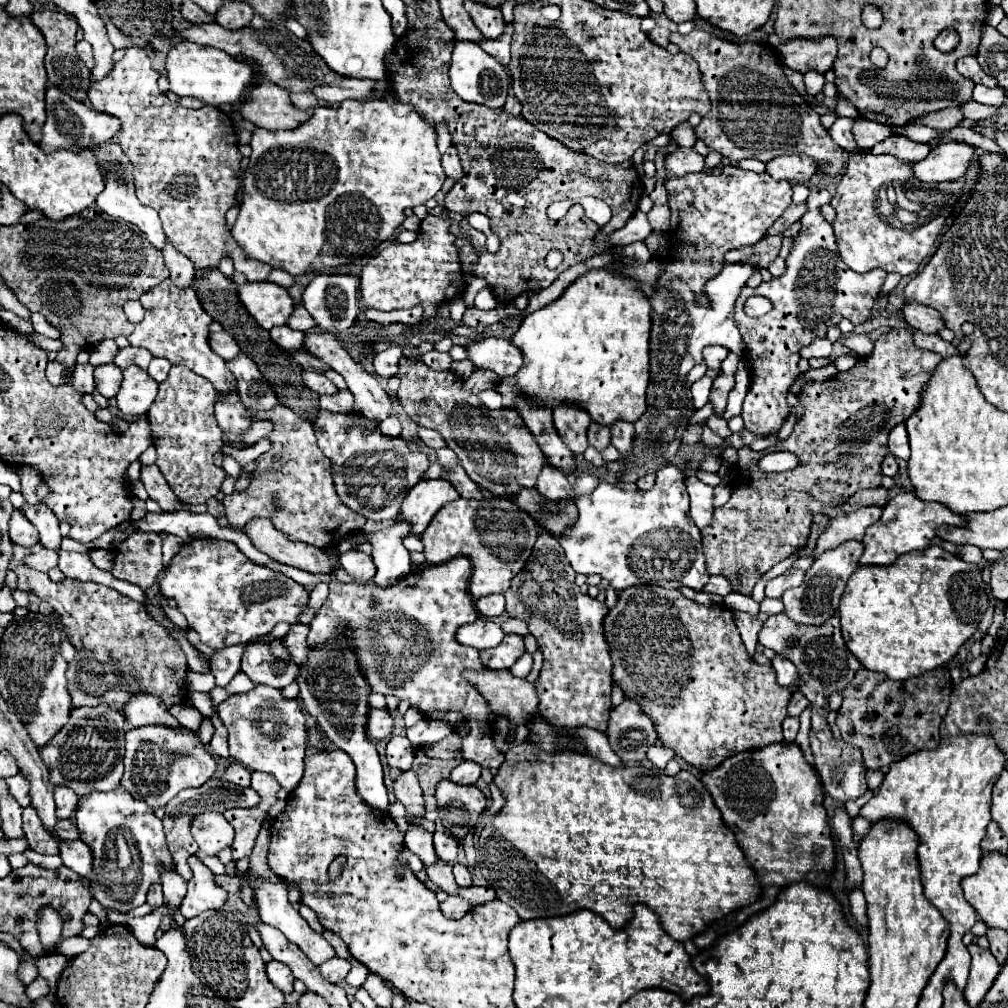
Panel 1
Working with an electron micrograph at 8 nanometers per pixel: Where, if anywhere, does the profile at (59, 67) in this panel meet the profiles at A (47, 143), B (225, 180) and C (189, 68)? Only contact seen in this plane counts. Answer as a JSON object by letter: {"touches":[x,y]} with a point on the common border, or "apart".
{"A":{"touches":[67,94]},"B":{"touches":[88,91]},"C":"apart"}

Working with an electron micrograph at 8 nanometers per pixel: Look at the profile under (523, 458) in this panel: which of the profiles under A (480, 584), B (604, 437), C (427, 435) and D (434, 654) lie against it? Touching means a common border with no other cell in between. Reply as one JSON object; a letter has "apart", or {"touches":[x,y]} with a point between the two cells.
{"A":{"touches":[497,496]},"B":"apart","C":{"touches":[433,429]},"D":"apart"}

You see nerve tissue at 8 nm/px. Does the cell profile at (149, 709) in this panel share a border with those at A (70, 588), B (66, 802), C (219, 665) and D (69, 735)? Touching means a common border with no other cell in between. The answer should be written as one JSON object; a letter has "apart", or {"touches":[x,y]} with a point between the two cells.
{"A":{"touches":[148,694]},"B":"apart","C":"apart","D":{"touches":[125,721]}}

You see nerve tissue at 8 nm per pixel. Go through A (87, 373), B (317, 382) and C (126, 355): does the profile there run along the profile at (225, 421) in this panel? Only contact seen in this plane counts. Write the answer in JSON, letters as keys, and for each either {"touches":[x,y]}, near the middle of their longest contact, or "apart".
{"A":"apart","B":"apart","C":"apart"}

